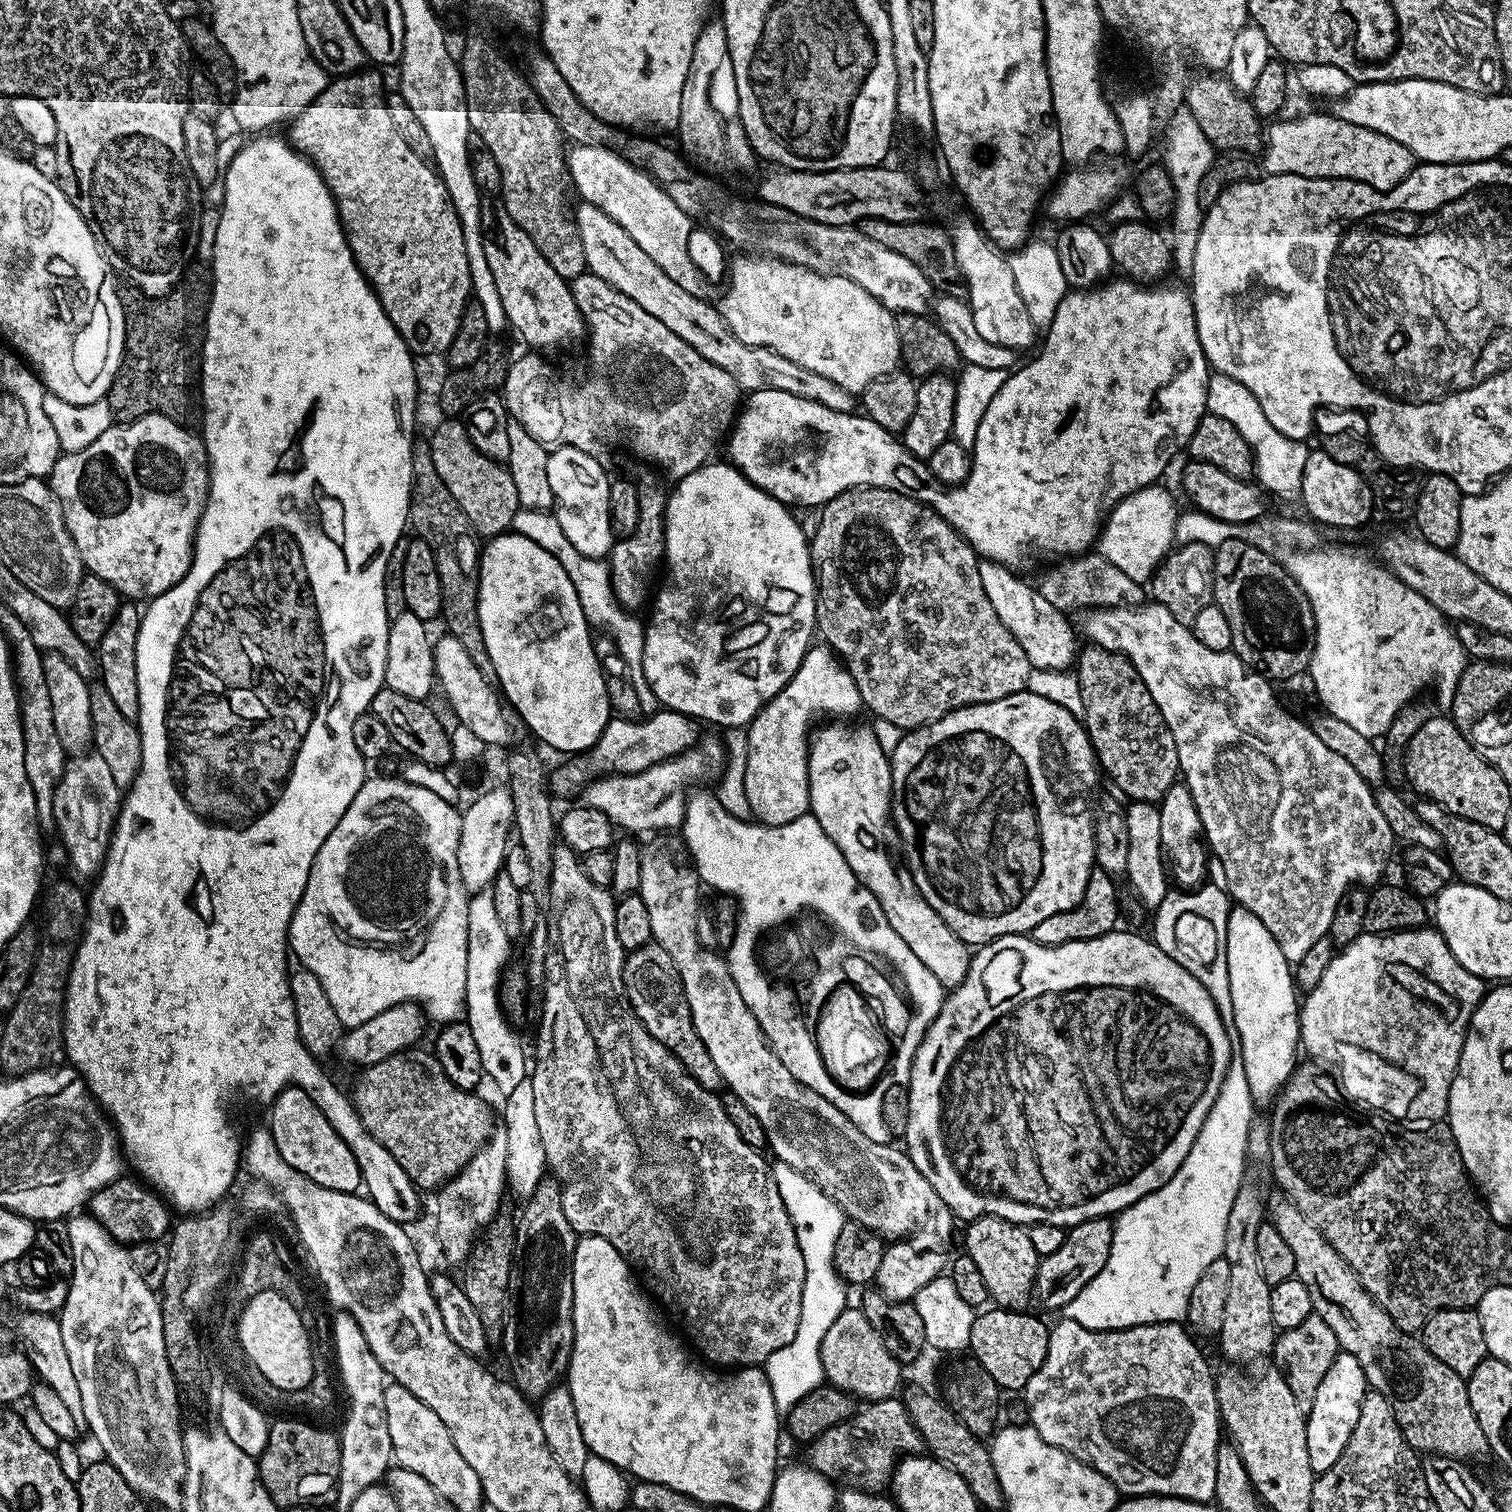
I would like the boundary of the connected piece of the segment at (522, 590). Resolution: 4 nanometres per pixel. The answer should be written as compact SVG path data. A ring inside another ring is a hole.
M509 530L491 537L480 554L478 622L482 622L482 638L486 638L486 654L494 662L495 683L511 711L524 719L542 743L560 752L593 749L614 711L607 696L606 672L600 669L602 660L595 654L593 633L562 562L521 532Z

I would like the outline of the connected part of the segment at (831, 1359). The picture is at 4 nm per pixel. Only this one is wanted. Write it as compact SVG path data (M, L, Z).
M845 1307L844 1312L834 1318L830 1330L826 1330L826 1338L822 1338L820 1357L824 1379L831 1387L841 1388L849 1396L864 1402L891 1400L897 1395L902 1365L892 1357L890 1350L886 1350L886 1346L882 1346L880 1336L874 1326L870 1326L863 1310L852 1307Z

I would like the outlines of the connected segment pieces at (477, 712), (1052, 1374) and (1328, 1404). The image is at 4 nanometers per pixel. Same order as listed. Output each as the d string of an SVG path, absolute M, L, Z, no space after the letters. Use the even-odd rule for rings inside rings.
M447 634L441 636L441 640L437 639L432 645L436 682L439 691L444 691L444 696L448 699L453 714L457 716L455 719L462 726L466 726L466 730L474 730L474 734L478 734L478 738L482 738L486 746L510 743L512 724L508 721L509 713L506 711L506 704L501 693L494 687L493 681L487 680L482 670L474 666L470 654L466 654L458 638ZM504 708L506 713L504 713Z
M1057 1320L1057 1324L1053 1323L1048 1333L1046 1358L1042 1366L1038 1366L1034 1378L1030 1378L1030 1382L1026 1382L1022 1390L1022 1403L1028 1409L1027 1423L1031 1424L1034 1430L1038 1430L1040 1440L1050 1442L1050 1446L1058 1446L1058 1450L1098 1470L1098 1474L1102 1474L1116 1487L1121 1497L1174 1496L1178 1500L1211 1501L1216 1495L1216 1452L1222 1443L1220 1407L1216 1401L1213 1369L1208 1369L1203 1354L1196 1349L1195 1342L1191 1340L1193 1337L1186 1331L1185 1325L1180 1322L1139 1324L1133 1328L1119 1328L1113 1332L1095 1332L1086 1326L1078 1326L1078 1322L1073 1320Z
M1339 1351L1330 1362L1330 1370L1326 1370L1326 1378L1322 1378L1322 1386L1318 1386L1318 1394L1312 1403L1312 1409L1306 1413L1306 1450L1310 1454L1310 1466L1313 1473L1319 1474L1330 1470L1338 1458L1342 1458L1342 1450L1346 1450L1346 1442L1350 1442L1350 1434L1354 1434L1354 1422L1358 1422L1358 1410L1364 1397L1369 1391L1368 1379L1364 1377L1362 1366L1358 1366L1358 1358L1346 1351Z

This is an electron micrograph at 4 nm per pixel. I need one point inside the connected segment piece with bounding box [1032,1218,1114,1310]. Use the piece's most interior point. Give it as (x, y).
(1060, 1277)

